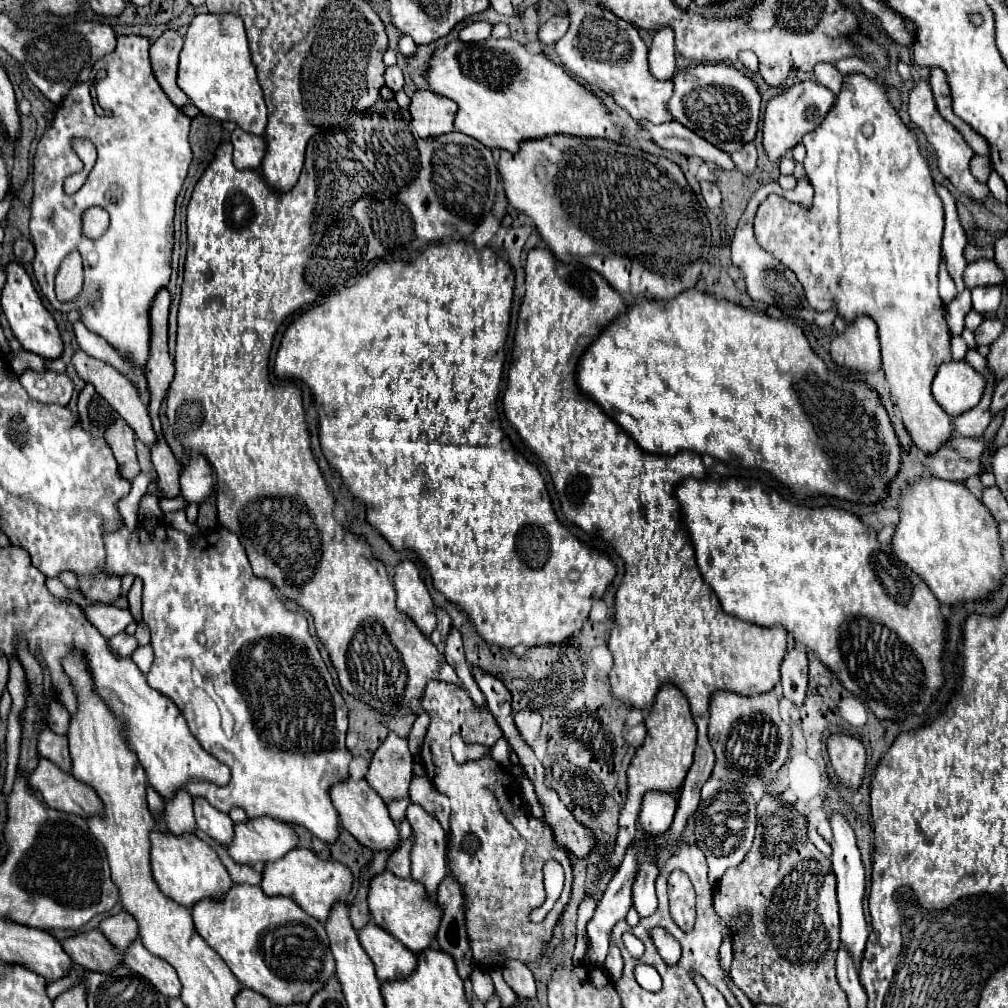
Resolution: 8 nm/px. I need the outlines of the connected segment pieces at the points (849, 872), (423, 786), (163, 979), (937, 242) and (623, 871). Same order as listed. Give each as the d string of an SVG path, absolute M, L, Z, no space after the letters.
M833 813L831 817L831 829L833 829L833 873L837 877L837 899L839 899L839 913L841 913L841 943L849 949L855 963L861 963L861 955L865 949L865 941L869 935L865 915L863 915L863 897L865 897L865 867L861 863L861 853L855 843L855 833L841 813Z
M415 775L411 781L411 803L421 805L429 815L433 815L445 833L449 833L449 801L445 795L439 795L431 781L423 775Z
M135 939L127 947L127 951L123 953L123 963L133 971L137 971L147 981L151 981L155 989L161 991L163 995L179 997L181 983L175 969L171 969L171 965L167 965L167 961L163 961L161 957L155 957L153 953L149 953L141 943L141 939Z
M863 73L845 75L843 89L835 97L835 105L831 107L831 113L827 113L827 119L823 119L823 123L817 129L813 129L811 133L807 133L803 137L803 145L807 149L805 175L815 189L811 209L805 209L797 203L789 203L788 200L779 195L770 195L757 209L755 239L759 241L761 247L771 251L779 261L783 261L797 275L797 279L803 283L805 295L815 311L827 311L827 309L835 307L837 315L843 317L847 323L851 323L855 317L871 317L877 323L879 341L881 341L881 349L883 349L883 371L885 371L885 377L887 377L887 383L891 389L891 397L895 397L895 403L901 411L901 421L921 451L935 453L935 449L939 449L953 435L953 425L951 425L951 417L935 403L935 399L931 395L931 381L933 381L939 365L945 361L951 361L951 353L949 353L951 331L949 331L947 321L945 321L943 301L937 293L937 271L939 271L939 261L941 261L941 237L943 237L943 203L935 193L935 181L931 175L931 167L929 167L927 159L921 155L921 147L919 147L915 133L903 123L897 109L889 103L885 85L875 81L875 79L865 77Z
M629 845L623 863L619 865L615 877L611 879L611 883L607 885L607 889L605 889L601 901L597 903L597 909L595 909L595 913L593 913L593 919L587 923L587 935L591 937L591 945L588 945L585 954L585 963L589 963L589 965L595 965L595 967L597 967L597 965L599 965L599 967L603 965L603 961L605 961L607 957L607 951L609 951L609 933L611 933L613 925L615 925L617 921L625 919L627 913L629 913L629 909L633 907L633 903L631 903L631 889L633 889L633 883L635 883L637 867L639 867L639 865L637 865L637 857L635 857L635 849L637 849L635 845Z

